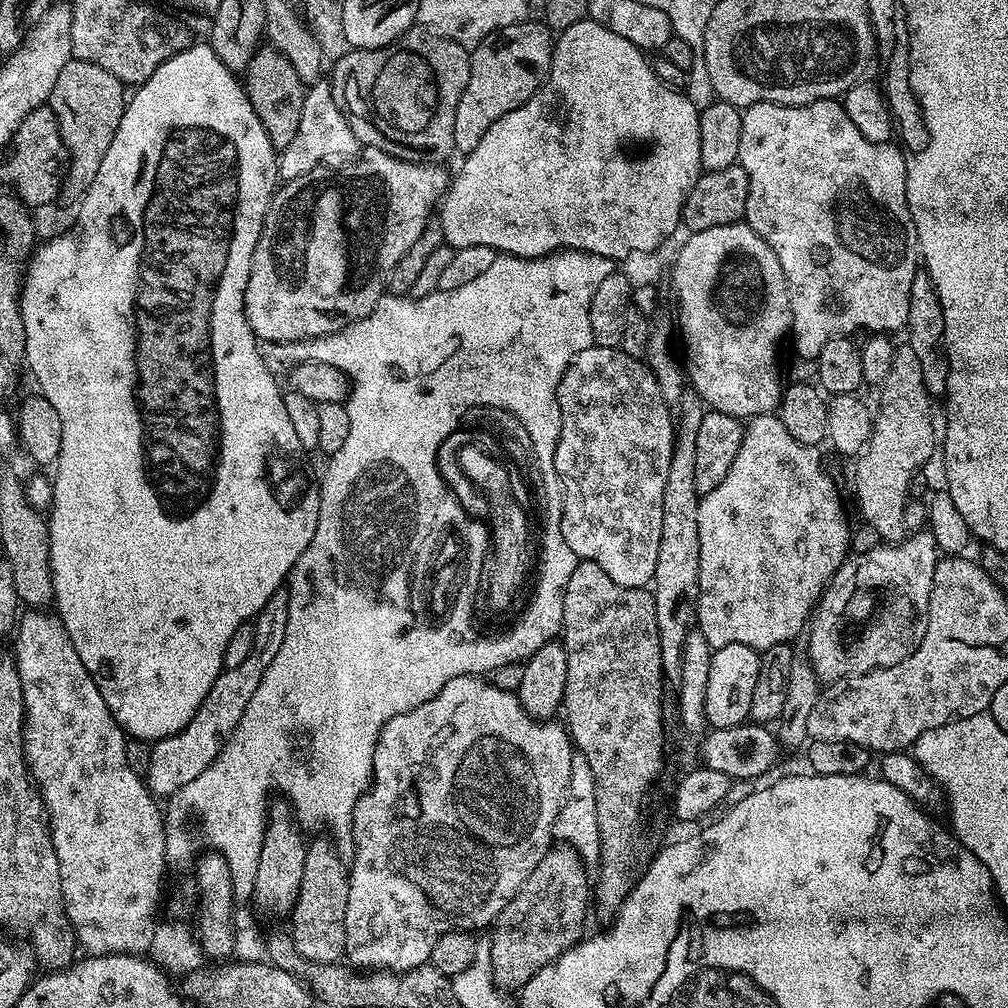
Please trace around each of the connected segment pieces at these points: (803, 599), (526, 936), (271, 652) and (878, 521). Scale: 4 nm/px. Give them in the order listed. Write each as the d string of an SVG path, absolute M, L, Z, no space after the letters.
M779 415L753 416L747 421L742 446L738 446L738 454L730 470L714 490L700 497L698 506L698 554L700 555L700 601L696 607L696 624L705 636L706 642L715 650L722 646L741 644L757 650L787 644L794 641L796 635L805 631L818 599L828 587L832 575L844 565L850 555L848 549L848 516L844 513L844 504L840 501L840 492L836 484L824 473L820 460L816 457L817 449L807 444L800 444L790 438L790 430L782 426Z
M553 846L538 862L538 866L530 874L530 878L520 888L520 892L508 905L500 911L500 917L494 921L496 933L491 933L492 966L495 983L504 990L523 989L534 973L551 964L553 960L566 950L585 939L584 923L588 920L588 904L590 908L590 880L583 860L567 846Z
M281 590L276 592L266 606L251 621L254 630L254 646L250 646L250 654L246 654L246 662L242 666L225 668L219 678L210 686L210 694L198 706L194 718L190 718L181 732L173 736L167 736L155 741L151 745L152 757L146 783L149 792L157 798L171 798L176 791L186 782L194 782L210 762L222 750L222 746L228 741L228 735L238 726L242 714L246 714L246 706L254 698L254 690L258 690L258 682L270 670L270 662L278 655L278 649L286 638L286 618L290 618L290 606L288 605L288 593Z
M900 346L893 351L892 361L890 362L890 374L886 374L880 392L880 409L877 407L874 412L874 419L872 422L872 433L868 439L868 444L863 452L855 457L856 463L856 504L860 507L860 512L864 515L864 520L877 532L881 537L879 538L884 542L899 542L904 539L906 529L904 529L904 503L908 500L908 483L912 480L912 475L927 462L932 456L932 451L937 451L938 448L938 428L932 425L932 404L928 391L926 390L926 382L922 382L922 366L918 363L918 357L914 354L914 350L910 350L906 346Z

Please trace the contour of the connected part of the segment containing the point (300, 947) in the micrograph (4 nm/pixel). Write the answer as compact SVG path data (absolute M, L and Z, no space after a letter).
M324 840L307 845L306 866L302 870L302 886L298 902L290 918L292 945L313 964L331 964L344 956L346 947L346 902L349 869L336 857L336 848Z

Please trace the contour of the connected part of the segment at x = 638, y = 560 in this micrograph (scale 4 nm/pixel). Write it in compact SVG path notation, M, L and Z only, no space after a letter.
M593 346L582 350L582 354L578 354L574 362L570 362L560 388L556 392L556 397L562 410L562 434L558 438L554 466L562 489L564 512L561 514L561 528L567 545L580 560L589 560L602 566L602 570L606 570L606 574L610 574L610 578L614 578L618 586L644 588L651 585L654 566L658 566L658 542L662 542L662 490L666 490L666 473L670 471L674 439L674 420L667 412L663 391L654 378L652 369L644 360L630 358L630 354L620 351L619 348Z

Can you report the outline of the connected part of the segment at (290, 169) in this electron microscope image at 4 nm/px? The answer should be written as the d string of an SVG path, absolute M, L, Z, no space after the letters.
M321 78L311 85L304 93L302 106L302 122L298 122L298 132L290 146L286 146L278 156L278 176L287 182L302 174L312 172L321 167L331 156L357 155L358 136L335 96L332 95L332 85L327 79Z

